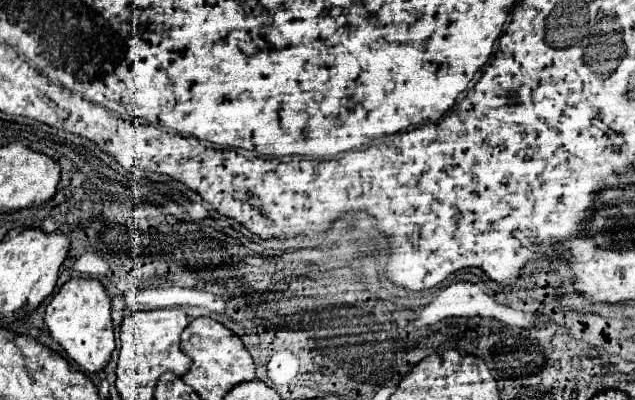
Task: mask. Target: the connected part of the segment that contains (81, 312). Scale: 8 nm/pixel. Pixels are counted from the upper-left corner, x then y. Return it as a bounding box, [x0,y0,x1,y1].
[44,278,114,372]

